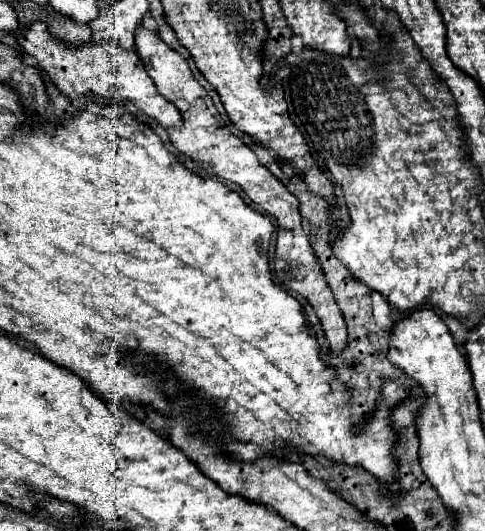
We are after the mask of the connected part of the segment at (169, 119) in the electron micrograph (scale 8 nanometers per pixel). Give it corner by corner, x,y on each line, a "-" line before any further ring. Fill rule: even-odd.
30,23
22,35
18,35
20,47
36,59
38,67
48,73
52,83
58,87
62,95
96,95
96,97
108,97
116,101
130,101
136,105
144,115
156,119
164,129
178,129
182,125
182,117
178,109
166,101
158,91
154,81
148,77
138,53
126,51
116,41
104,41
104,43
86,43
82,47
66,47
64,43
54,41
54,37
48,33
48,27
44,23

